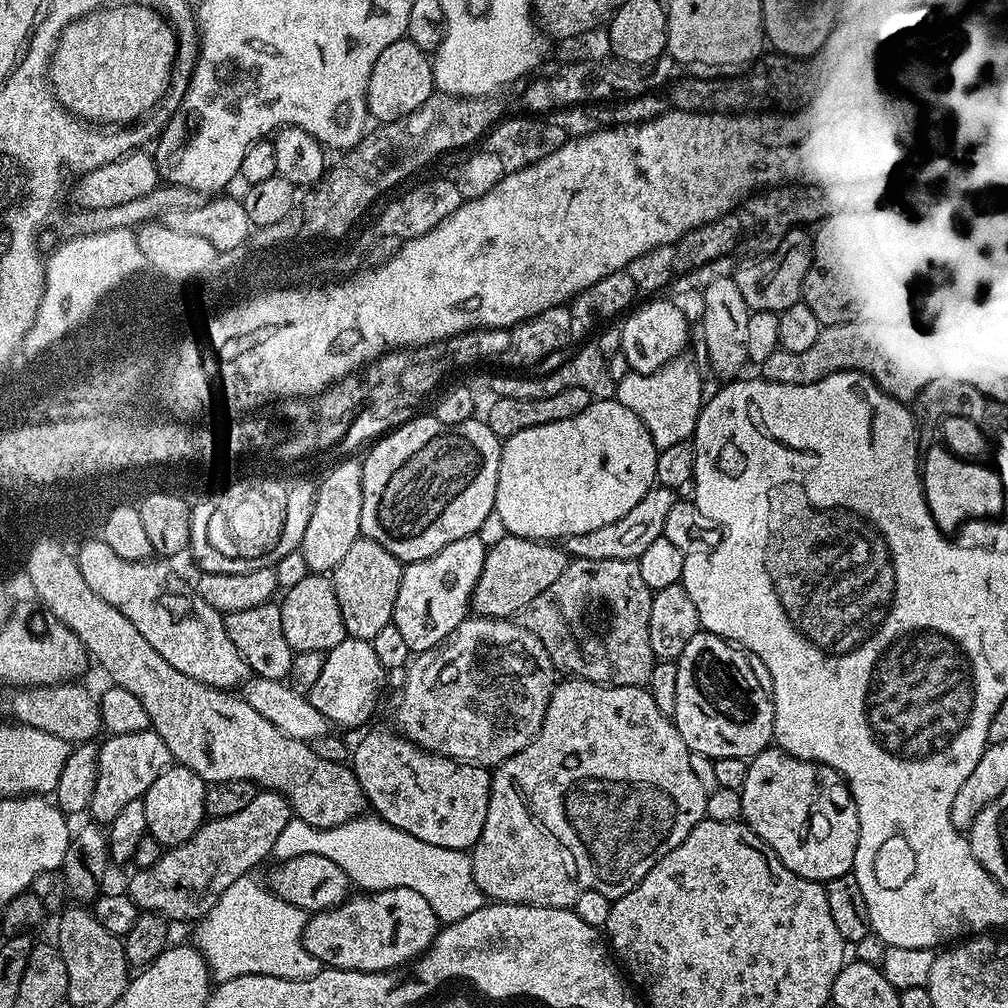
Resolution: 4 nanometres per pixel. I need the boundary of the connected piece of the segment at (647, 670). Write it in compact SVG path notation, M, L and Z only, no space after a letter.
M573 560L554 581L550 590L542 590L530 606L519 613L518 623L550 654L552 667L572 678L606 686L647 685L652 668L658 662L650 650L650 602L652 589L642 582L635 560Z

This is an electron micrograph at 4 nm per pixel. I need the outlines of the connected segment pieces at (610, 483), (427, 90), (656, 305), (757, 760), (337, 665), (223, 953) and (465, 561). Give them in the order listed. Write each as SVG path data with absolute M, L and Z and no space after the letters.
M615 398L611 400L596 400L588 405L582 414L574 414L574 418L566 418L562 422L550 422L542 426L530 426L530 430L518 430L518 434L507 437L500 449L500 465L498 466L498 486L496 487L496 507L494 511L502 518L508 534L525 536L528 540L543 540L545 542L560 542L566 536L586 534L586 530L598 530L602 526L610 526L610 522L618 522L622 514L630 514L638 502L656 484L656 454L658 449L650 438L646 426L634 414L634 410L626 410Z
M405 38L398 42L390 42L390 46L386 46L382 54L378 54L378 62L374 62L374 70L370 70L364 101L369 117L373 121L376 119L376 122L385 122L417 111L433 92L432 62L429 53Z
M672 298L645 299L645 304L638 308L633 307L621 319L618 327L620 329L620 352L626 358L629 369L638 374L654 374L666 362L681 355L688 344L688 320L684 312L679 308L677 301Z
M769 746L762 749L759 754L748 760L746 782L740 787L739 793L742 798L743 823L752 828L754 834L758 834L758 838L762 838L762 842L766 842L770 846L770 850L774 850L774 854L778 854L778 858L781 862L783 862L795 876L801 876L807 880L827 882L839 876L846 876L851 873L852 867L854 866L854 850L858 850L858 838L860 837L858 810L856 809L856 803L852 800L852 791L848 788L848 785L845 784L844 779L830 766L819 764L818 762L810 762L802 758L794 758L788 752L783 752L781 748Z
M345 638L338 642L327 652L322 666L322 674L318 674L318 682L306 693L308 701L315 706L320 712L330 714L330 720L333 725L338 724L342 728L356 728L359 724L364 724L372 716L372 711L376 708L376 703L380 700L380 687L384 684L386 670L382 662L378 662L377 656L374 655L374 646L366 640L354 640Z
M249 874L238 878L238 882L234 882L234 886L230 886L230 890L226 890L226 894L222 894L222 898L218 898L218 902L214 902L212 909L195 925L194 947L208 963L211 979L219 982L242 978L246 974L262 974L270 978L313 976L318 971L318 965L314 954L310 954L304 945L304 927L309 913L278 898L263 879L255 880L254 877L255 875Z
M478 535L467 536L442 546L430 558L404 564L392 623L398 626L409 653L419 654L438 646L463 620L469 619L472 590L478 574L482 574L485 551Z

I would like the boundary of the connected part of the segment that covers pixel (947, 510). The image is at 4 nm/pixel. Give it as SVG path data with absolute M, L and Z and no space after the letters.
M943 445L932 446L928 452L925 451L921 467L924 496L931 516L940 530L948 534L953 533L951 531L954 529L957 531L967 522L999 517L1003 513L1006 496L1000 475L995 469L964 462L953 456L955 455Z

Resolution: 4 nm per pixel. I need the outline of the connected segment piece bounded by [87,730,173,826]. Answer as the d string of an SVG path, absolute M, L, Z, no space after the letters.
M151 730L138 733L118 734L117 736L109 735L105 744L99 745L97 754L97 782L94 785L93 797L90 798L87 811L90 813L91 819L101 826L111 825L114 818L118 818L121 812L129 802L135 800L143 800L146 790L150 790L150 786L154 782L154 778L158 778L158 774L162 774L173 763L170 750L166 750L166 742L162 742L162 738Z

